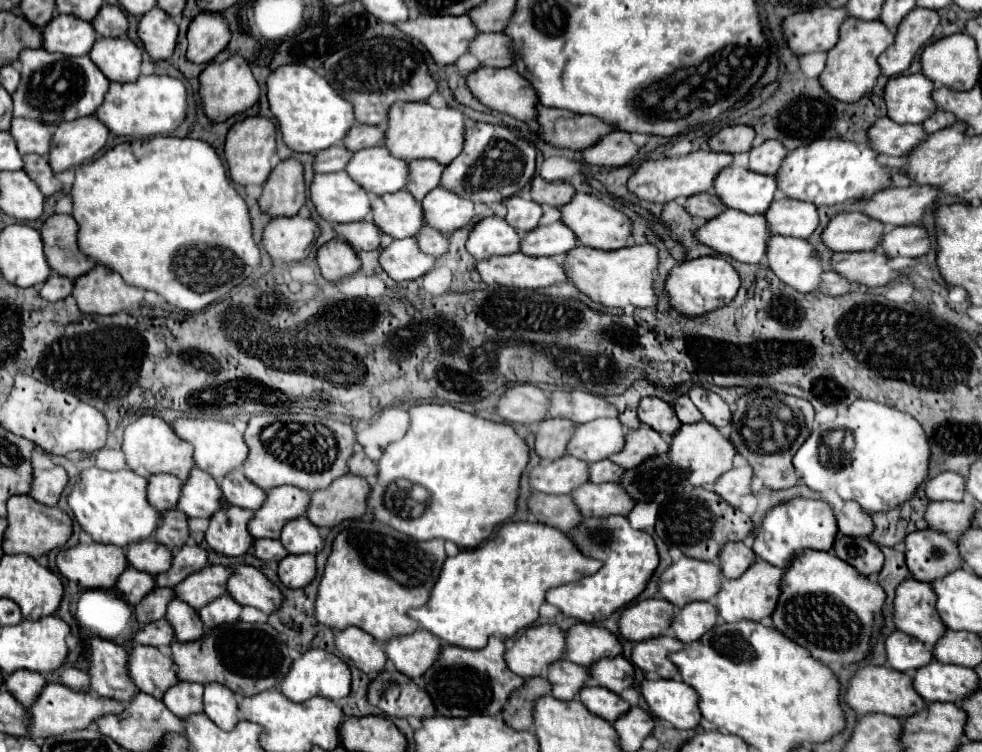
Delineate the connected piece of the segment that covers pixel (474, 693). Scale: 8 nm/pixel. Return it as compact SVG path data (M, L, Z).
M490 636L486 648L480 650L466 650L448 644L442 646L436 662L422 676L424 690L430 694L436 712L440 712L442 716L472 716L476 712L498 716L502 706L506 704L508 694L524 684L524 678L506 668L502 658L504 650L504 642L496 636Z

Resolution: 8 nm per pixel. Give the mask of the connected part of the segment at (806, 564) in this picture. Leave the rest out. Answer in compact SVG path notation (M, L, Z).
M804 550L784 570L780 598L772 612L772 626L806 648L822 664L852 664L870 650L872 622L884 604L884 590L832 552Z

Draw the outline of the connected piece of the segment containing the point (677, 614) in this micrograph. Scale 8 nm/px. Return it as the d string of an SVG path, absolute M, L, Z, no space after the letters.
M690 602L684 608L674 608L674 616L670 620L670 630L674 638L682 640L684 644L696 640L702 636L702 632L708 632L718 614L714 604L710 602Z

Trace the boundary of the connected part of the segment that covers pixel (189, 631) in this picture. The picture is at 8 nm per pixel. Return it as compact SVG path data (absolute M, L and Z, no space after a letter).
M172 598L168 602L168 608L166 608L166 616L164 616L172 628L174 628L174 638L178 642L188 642L188 640L196 640L204 628L202 628L202 620L198 616L198 612L184 604L182 600L178 598Z

